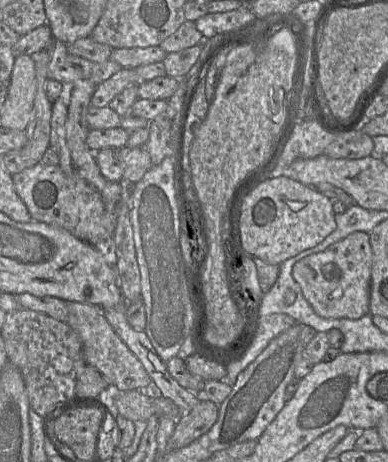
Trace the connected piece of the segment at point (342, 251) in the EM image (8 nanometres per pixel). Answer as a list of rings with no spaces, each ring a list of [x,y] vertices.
[[[358,231],[324,251],[296,262],[292,276],[316,314],[323,318],[356,320],[369,314],[372,259],[370,236],[366,232]]]

